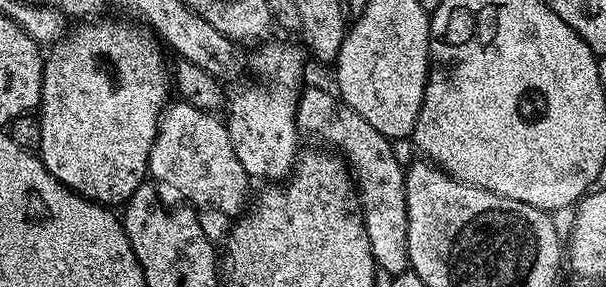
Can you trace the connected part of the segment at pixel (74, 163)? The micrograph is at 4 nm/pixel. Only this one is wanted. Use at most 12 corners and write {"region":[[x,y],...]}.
{"region":[[82,21],[42,64],[42,163],[75,195],[147,182],[168,67]]}

